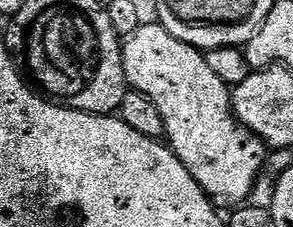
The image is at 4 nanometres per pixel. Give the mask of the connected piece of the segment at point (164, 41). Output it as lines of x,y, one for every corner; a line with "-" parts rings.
148,24
141,25
140,30
134,32
132,37
123,43
122,53
124,55
124,77
127,85
140,94
145,94
150,100
154,100
154,104
158,104
158,112
162,112
162,120
164,121
167,145
170,147
172,153
178,156
178,160
186,168
186,172
190,172
190,176
194,176
194,180
200,185
202,192
206,192
206,196
212,202
212,205
217,208
223,208
223,206
228,206
227,208
239,208
245,205
245,203
251,199
248,197
251,196
252,189
256,186
256,181
262,178
266,147
259,136
247,130
247,128
236,119
235,114
232,112
230,87
222,80
218,80
218,76
214,76
214,71
210,68
207,57
190,44
186,44
182,40
175,38
165,26
159,24
153,24
153,26
148,26

